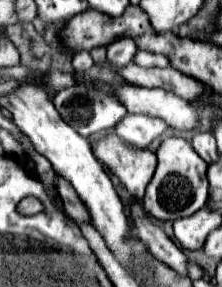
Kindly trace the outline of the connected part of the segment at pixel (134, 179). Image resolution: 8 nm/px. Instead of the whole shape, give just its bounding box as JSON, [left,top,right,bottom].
[92,140,156,198]

